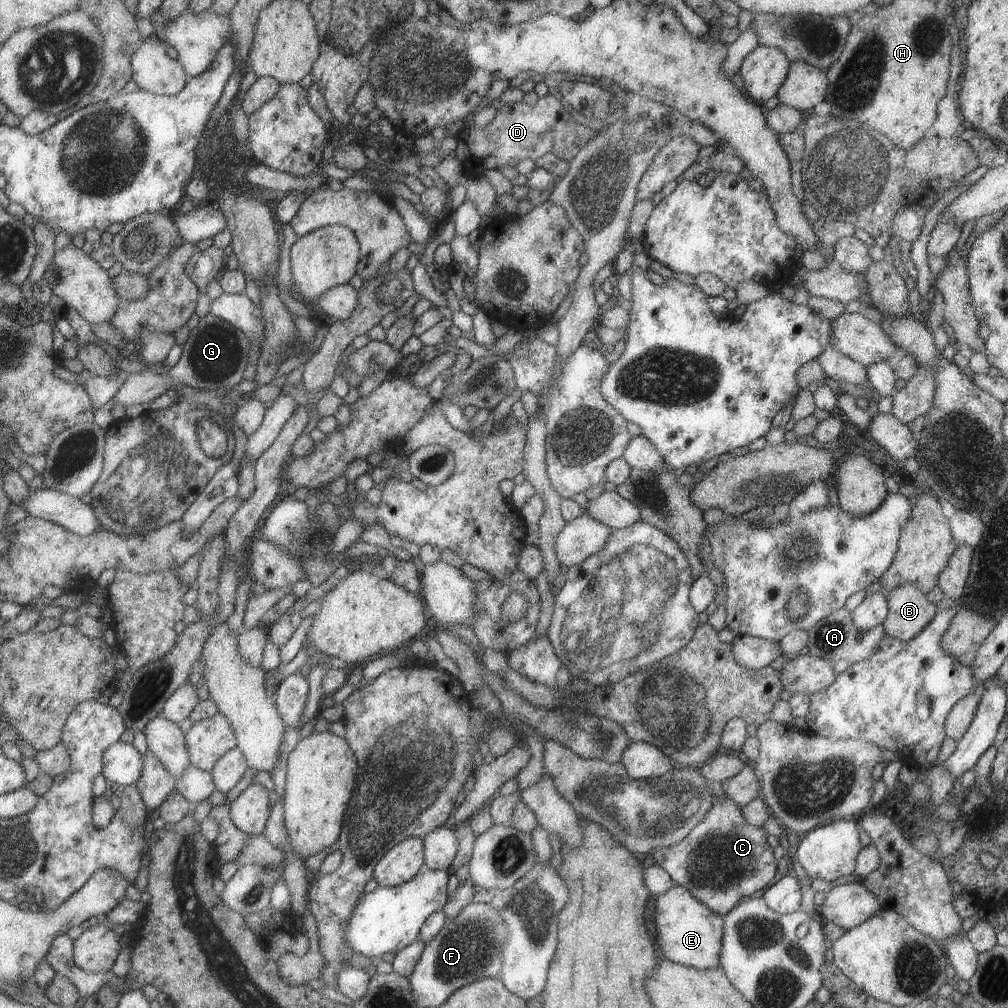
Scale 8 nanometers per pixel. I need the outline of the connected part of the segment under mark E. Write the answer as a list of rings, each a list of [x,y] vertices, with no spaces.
[[[675,884],[656,904],[656,926],[660,936],[660,946],[666,958],[680,962],[698,970],[719,966],[722,938],[724,936],[724,917],[716,914],[701,900],[694,898],[680,884]]]

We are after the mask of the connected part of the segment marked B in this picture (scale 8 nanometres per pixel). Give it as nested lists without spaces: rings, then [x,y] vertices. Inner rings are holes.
[[[906,582],[885,592],[888,600],[888,616],[883,625],[892,638],[908,641],[918,636],[922,629],[934,620],[939,608],[914,582]]]

